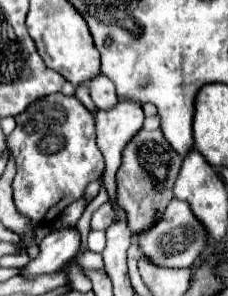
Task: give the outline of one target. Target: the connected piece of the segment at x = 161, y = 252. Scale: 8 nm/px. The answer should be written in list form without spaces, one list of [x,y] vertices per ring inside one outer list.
[[[172,199],[168,203],[164,215],[150,229],[144,229],[144,231],[136,233],[134,241],[140,247],[142,255],[150,263],[154,263],[158,267],[184,269],[184,267],[192,267],[194,261],[198,259],[198,255],[204,251],[204,247],[206,247],[206,231],[200,227],[198,219],[190,213],[190,207],[186,205],[186,201]]]

